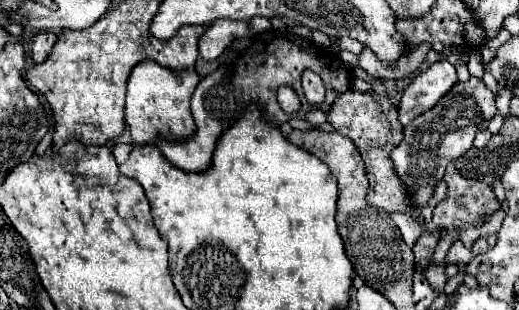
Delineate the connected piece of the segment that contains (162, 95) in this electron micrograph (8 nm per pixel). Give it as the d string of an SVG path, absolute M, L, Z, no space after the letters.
M140 61L128 79L128 93L126 93L126 125L130 127L132 139L138 145L154 143L160 135L166 139L186 139L196 131L194 117L190 113L190 97L200 81L200 73L196 69L184 69L184 71L170 71L156 61Z

